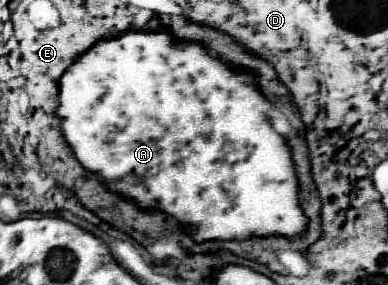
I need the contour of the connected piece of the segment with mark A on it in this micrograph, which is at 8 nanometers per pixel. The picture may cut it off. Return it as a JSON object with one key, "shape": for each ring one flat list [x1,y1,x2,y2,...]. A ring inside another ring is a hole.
{"shape":[[126,31,118,39,100,41,90,51,80,55,60,79,58,115,64,123,64,137,74,149,74,155,82,163,82,167,98,173,110,191,134,199,142,209,162,209,168,215,176,217,180,223,192,225,190,233,198,243,208,239,250,239,272,233,296,237,306,229,306,217,298,205,298,181,290,149,286,145,286,139,272,131,266,117,268,109,270,103,260,95,256,79,248,71,236,71,216,55,208,53,200,43,176,41,166,31]]}

